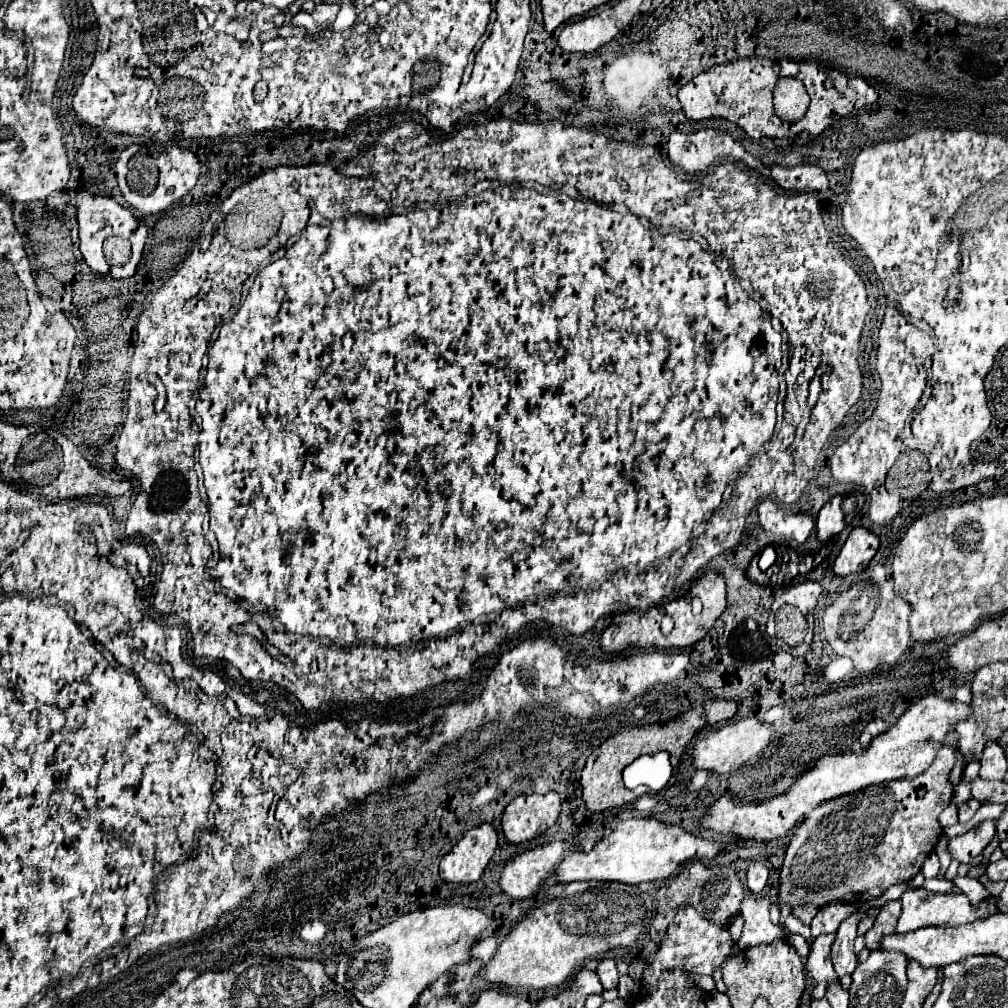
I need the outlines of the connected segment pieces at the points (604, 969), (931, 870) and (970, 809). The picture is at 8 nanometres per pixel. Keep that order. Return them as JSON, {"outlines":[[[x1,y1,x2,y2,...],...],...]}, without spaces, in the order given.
{"outlines":[[[604,959,604,961,600,961,600,965,596,967,596,973,598,973,604,989,616,989,616,987,618,987,620,975,618,975,618,969,616,969,614,959]],[[932,853,932,855,926,859,926,863,924,863,924,867,922,867,922,873,924,873,926,879,932,879,932,877,938,875,938,869,940,869,940,863,938,863,938,859,936,859,936,853]],[[974,797,968,799,966,803,958,805,958,823,968,823,978,809,980,809,980,805,978,805,978,801,974,801]]]}

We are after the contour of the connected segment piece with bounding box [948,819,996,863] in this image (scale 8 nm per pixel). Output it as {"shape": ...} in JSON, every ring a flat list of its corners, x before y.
{"shape":[[986,819,986,821,978,823,978,827,968,831,966,835,950,839,948,853,952,859,956,859,960,863,974,863,976,857,980,857,982,851,986,849,986,845,994,839,994,833,996,833,996,821]]}

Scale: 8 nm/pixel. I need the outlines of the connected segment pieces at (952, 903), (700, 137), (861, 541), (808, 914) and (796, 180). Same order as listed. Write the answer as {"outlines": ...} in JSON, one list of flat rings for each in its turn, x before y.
{"outlines":[[[908,885,908,889,902,893,900,903,902,903,902,913,898,917,894,933,910,933,914,929,922,929,928,925,932,925,932,927,954,927,954,925,970,923,976,917,988,917,988,915,996,913,994,905,980,905,978,909,972,909,970,901,964,893,938,895,938,893,930,893,922,887,912,887,912,885]],[[700,129,700,131,690,133,690,135,680,133,680,131,674,131,674,133,670,133,666,147,668,147,668,159,670,159,670,163,682,167,690,175,708,169,716,159,722,159,722,157,730,157,734,161,740,161,740,163,744,163,746,167,752,167,758,173,766,173,768,171,760,161,756,161,750,153,746,153,744,147,740,143,736,143,730,135,720,133,720,131,714,131,714,129]],[[856,527,852,529,850,537,846,539,840,555,834,561,834,573,838,577,848,577,854,573,862,573,872,557,878,551,878,537,868,529]],[[806,905,806,907,798,907,798,909,794,909,792,911,802,923,806,923,806,925,810,925,810,921,814,919,814,915,818,913,818,909,814,907,814,905]],[[798,165,798,167,772,167,770,177,784,191,816,191,828,189,828,177,818,165]]]}

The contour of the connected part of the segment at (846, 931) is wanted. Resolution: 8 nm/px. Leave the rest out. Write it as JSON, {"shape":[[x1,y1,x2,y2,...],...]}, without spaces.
{"shape":[[860,905,858,913,850,915,846,921,840,923,838,931,836,931,836,939,830,947,830,955,832,955,832,963,834,963,834,971,838,973,838,977,844,977,844,975,850,975,858,961,856,961,856,955,854,955,854,939,856,939,856,927,858,927,858,921,862,919,862,913,868,911,872,905]]}

